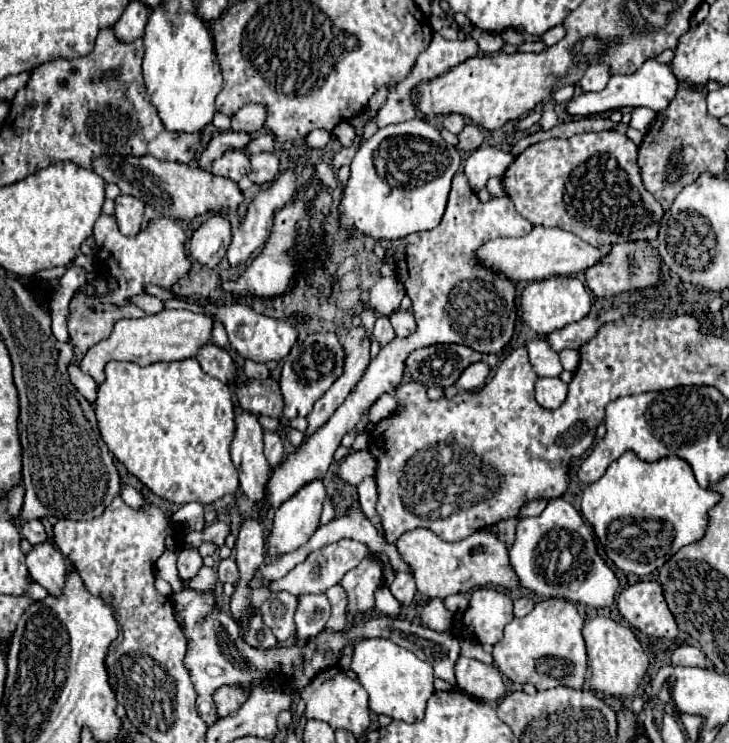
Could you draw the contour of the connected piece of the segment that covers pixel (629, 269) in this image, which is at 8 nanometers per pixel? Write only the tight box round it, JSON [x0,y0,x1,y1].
[585,241,659,299]

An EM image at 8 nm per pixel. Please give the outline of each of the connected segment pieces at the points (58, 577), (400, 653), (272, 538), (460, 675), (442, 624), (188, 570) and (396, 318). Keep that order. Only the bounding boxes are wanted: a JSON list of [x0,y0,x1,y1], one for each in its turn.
[[27,541,67,595],[351,639,433,723],[269,479,325,555],[455,655,505,701],[421,599,453,631],[177,549,203,581],[389,309,417,337]]

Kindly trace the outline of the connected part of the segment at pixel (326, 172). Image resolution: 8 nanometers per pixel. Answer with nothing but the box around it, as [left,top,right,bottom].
[317,163,337,189]

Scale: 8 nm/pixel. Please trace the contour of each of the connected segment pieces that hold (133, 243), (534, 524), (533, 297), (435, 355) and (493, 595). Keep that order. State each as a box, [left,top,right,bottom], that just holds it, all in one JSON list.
[[77,215,191,307],[509,499,619,607],[521,277,591,337],[407,345,481,387],[459,587,513,645]]

